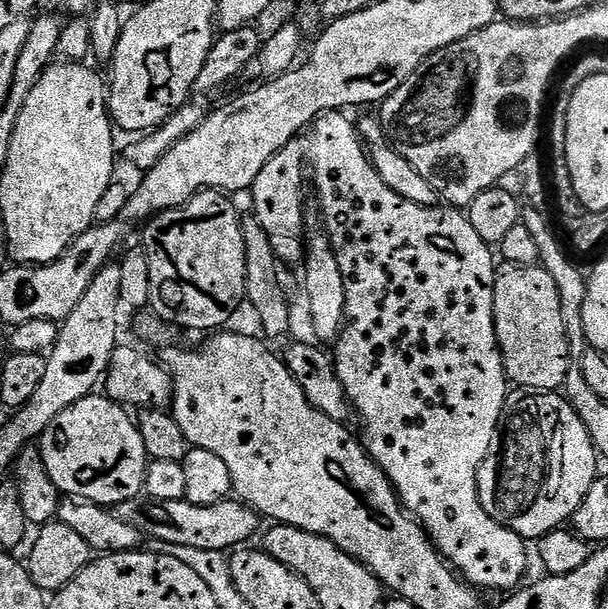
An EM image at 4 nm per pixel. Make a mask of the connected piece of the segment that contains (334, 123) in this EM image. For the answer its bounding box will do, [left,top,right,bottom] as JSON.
[251,110,529,593]

